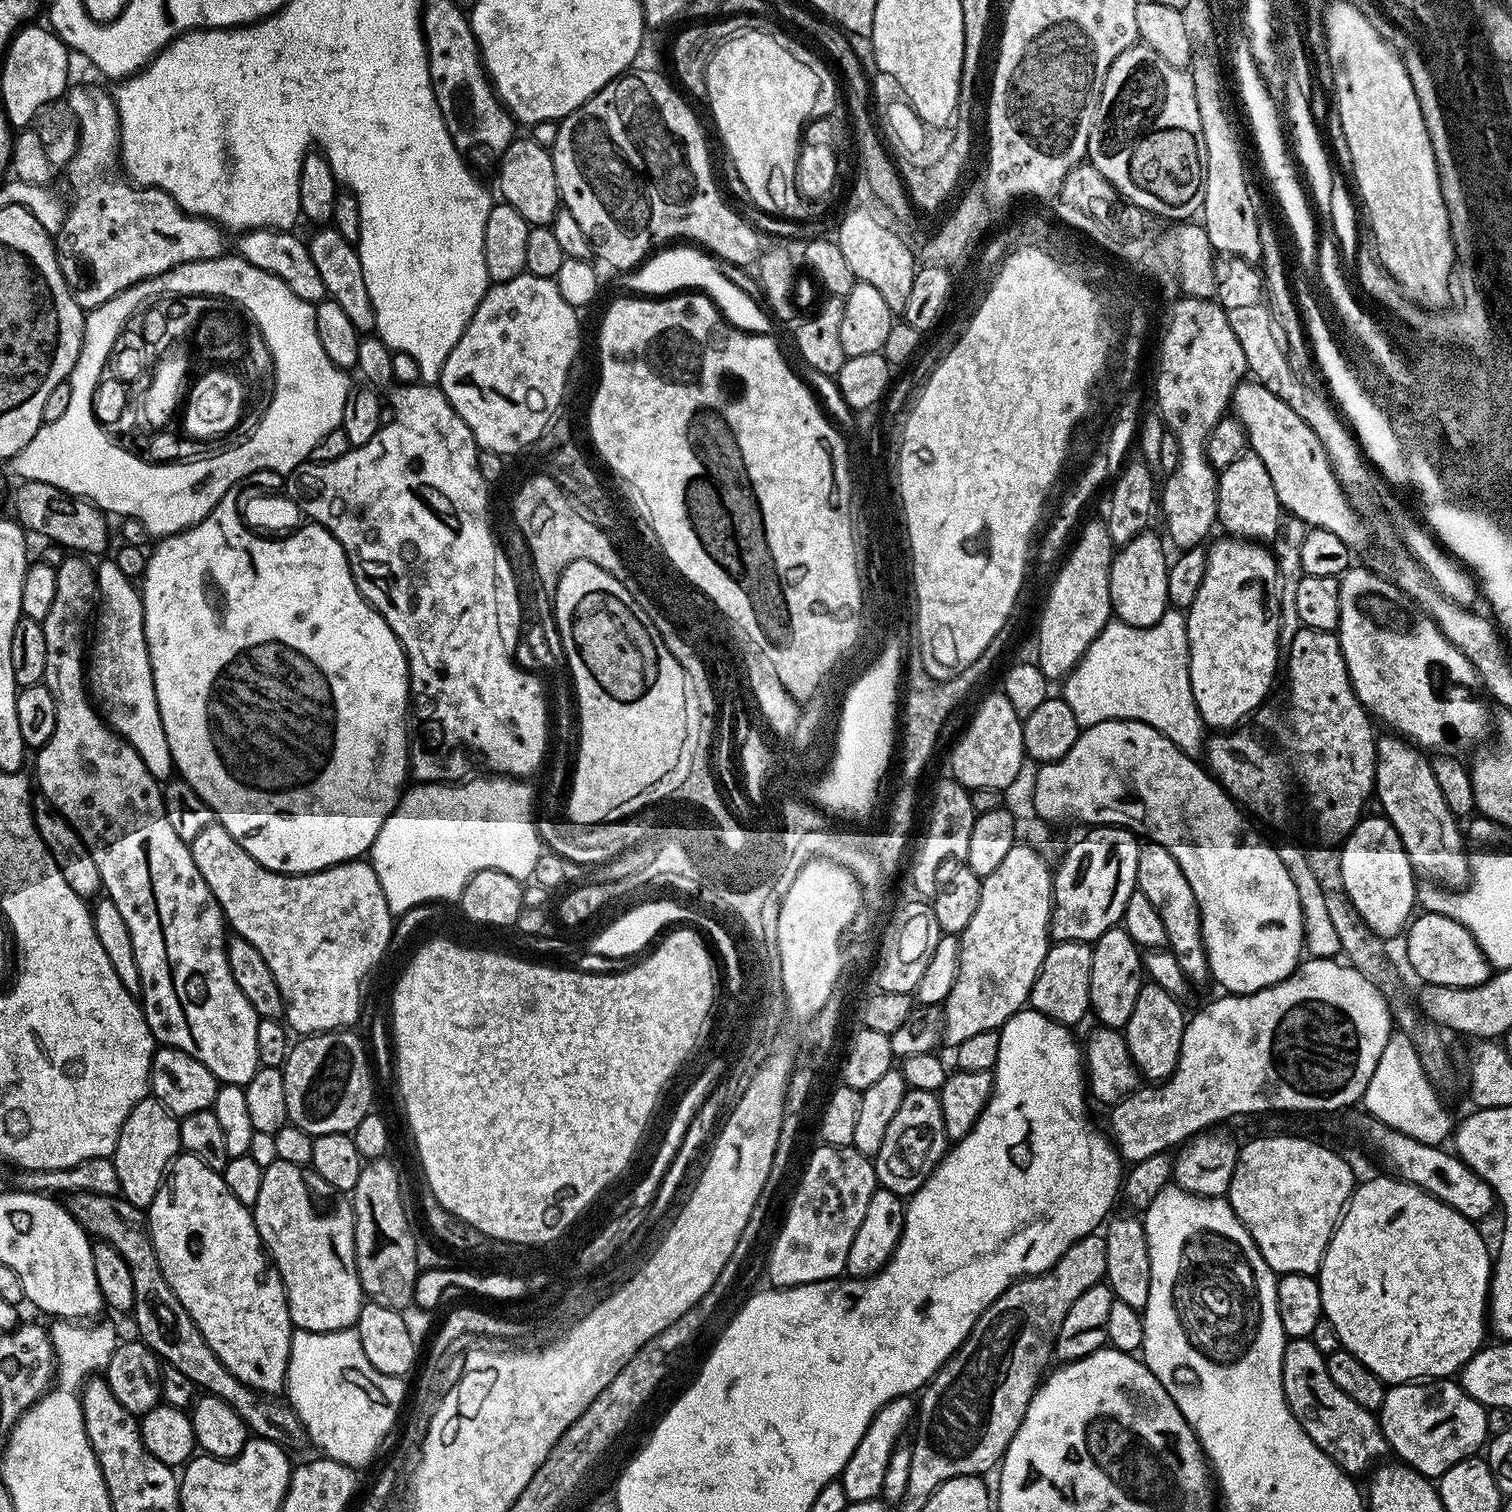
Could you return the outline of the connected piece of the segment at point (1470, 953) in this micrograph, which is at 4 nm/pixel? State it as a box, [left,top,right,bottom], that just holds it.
[1406,912,1494,988]

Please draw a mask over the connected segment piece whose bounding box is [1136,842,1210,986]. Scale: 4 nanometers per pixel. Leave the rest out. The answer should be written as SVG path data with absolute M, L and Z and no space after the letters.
M1145 843L1138 854L1138 874L1136 886L1139 892L1150 898L1154 910L1162 917L1168 935L1168 948L1178 958L1178 966L1193 985L1199 986L1209 979L1208 959L1204 949L1204 939L1200 929L1200 911L1194 898L1194 890L1190 890L1190 882L1186 882L1186 874L1178 866L1178 862L1161 844Z

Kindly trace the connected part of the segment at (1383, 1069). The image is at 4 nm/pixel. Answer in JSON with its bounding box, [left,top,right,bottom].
[1362,1038,1450,1146]

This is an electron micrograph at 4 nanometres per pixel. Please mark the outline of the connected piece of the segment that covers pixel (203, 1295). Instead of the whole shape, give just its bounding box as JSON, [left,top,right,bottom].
[146,1154,294,1394]

